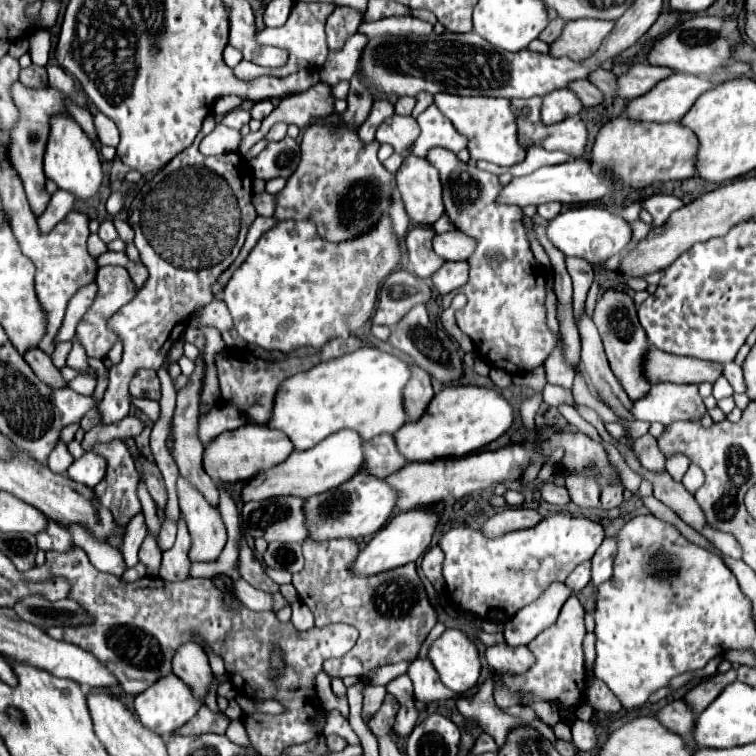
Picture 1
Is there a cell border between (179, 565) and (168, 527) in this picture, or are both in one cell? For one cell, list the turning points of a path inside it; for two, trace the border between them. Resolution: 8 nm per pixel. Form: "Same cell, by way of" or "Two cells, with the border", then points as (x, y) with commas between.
Two cells, with the border (162, 552), (168, 551), (175, 544), (176, 532), (178, 531), (178, 524)

